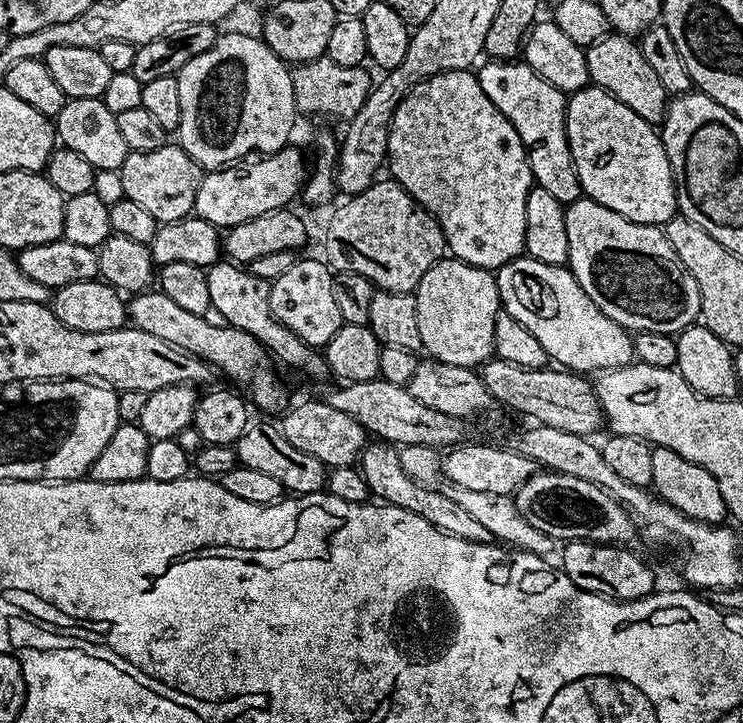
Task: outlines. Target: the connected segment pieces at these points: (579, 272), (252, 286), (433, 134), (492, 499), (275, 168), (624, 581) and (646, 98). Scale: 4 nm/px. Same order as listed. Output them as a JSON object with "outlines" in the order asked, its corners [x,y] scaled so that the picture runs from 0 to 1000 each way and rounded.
{"outlines":[[[[790,274],[778,275],[773,281],[763,284],[759,289],[759,300],[762,302],[762,335],[767,335],[763,369],[778,390],[778,396],[783,396],[783,401],[789,401],[794,418],[799,418],[799,423],[805,423],[805,429],[810,429],[810,434],[816,434],[816,440],[832,445],[838,454],[849,456],[852,461],[898,459],[900,462],[914,462],[922,454],[929,454],[933,448],[938,447],[942,436],[939,396],[934,390],[931,380],[918,368],[913,351],[907,351],[907,340],[902,340],[902,335],[895,329],[892,314],[880,310],[860,310],[852,304],[845,304],[837,296],[832,296],[826,290],[821,290],[816,285],[810,285],[805,279]]],[[[292,362],[277,375],[277,397],[283,401],[284,426],[293,429],[299,440],[304,440],[307,452],[319,454],[331,462],[336,462],[357,487],[371,492],[388,509],[400,509],[415,520],[431,526],[443,519],[441,505],[436,502],[436,494],[420,477],[406,473],[396,456],[380,451],[369,440],[363,429],[363,393],[362,389],[347,385],[334,375],[332,369],[316,362]]],[[[634,98],[596,100],[588,105],[581,105],[577,111],[567,111],[565,115],[552,123],[546,136],[541,136],[541,141],[533,149],[533,156],[528,160],[528,173],[522,187],[520,232],[521,237],[528,237],[524,238],[526,248],[541,256],[545,264],[560,277],[560,281],[583,299],[592,317],[598,320],[598,336],[602,347],[612,358],[645,371],[666,373],[676,369],[681,362],[694,358],[705,349],[708,274],[713,261],[719,259],[716,237],[711,228],[711,207],[705,203],[703,191],[697,191],[697,180],[692,180],[689,170],[672,155],[665,147],[665,141],[659,141],[659,136],[654,136],[654,124],[649,124],[645,109]]],[[[546,614],[537,621],[536,627],[540,649],[557,667],[563,667],[563,672],[568,672],[573,678],[584,678],[585,682],[606,689],[612,698],[622,700],[622,704],[627,705],[645,726],[654,728],[669,748],[677,750],[690,759],[716,763],[720,769],[731,770],[736,770],[738,762],[746,758],[744,748],[739,747],[735,739],[729,739],[729,733],[719,733],[719,728],[713,728],[713,722],[708,722],[697,711],[693,696],[685,687],[661,686],[657,680],[626,678],[623,672],[608,669],[606,661],[600,661],[600,656],[594,647],[588,621],[575,620],[567,614]]],[[[384,202],[374,210],[357,214],[346,220],[350,221],[346,227],[330,225],[281,237],[266,257],[262,297],[285,308],[291,317],[306,318],[326,307],[336,307],[336,302],[353,302],[353,296],[388,288],[412,253],[409,221],[402,207],[393,203]]],[[[767,747],[758,754],[756,788],[773,811],[794,822],[813,824],[817,830],[863,830],[884,817],[883,797],[878,786],[861,769],[855,769],[847,757],[828,752],[801,752],[787,747]]],[[[820,47],[812,55],[789,68],[791,79],[791,109],[801,120],[816,124],[837,147],[848,147],[859,163],[872,172],[887,173],[892,167],[902,137],[902,129],[886,113],[880,95],[864,80],[861,62],[855,54],[833,47]]]]}

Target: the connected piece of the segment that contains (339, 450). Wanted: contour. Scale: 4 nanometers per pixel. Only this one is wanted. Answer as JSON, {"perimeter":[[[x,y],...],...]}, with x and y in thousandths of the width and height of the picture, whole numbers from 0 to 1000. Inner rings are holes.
{"perimeter":[[[436,550],[415,553],[410,559],[398,559],[390,564],[374,581],[377,599],[382,602],[385,611],[390,611],[390,617],[401,617],[401,622],[428,633],[428,639],[443,649],[467,647],[483,638],[493,618],[493,599],[486,586],[471,578],[471,573],[450,567],[450,562],[444,562]]]}

